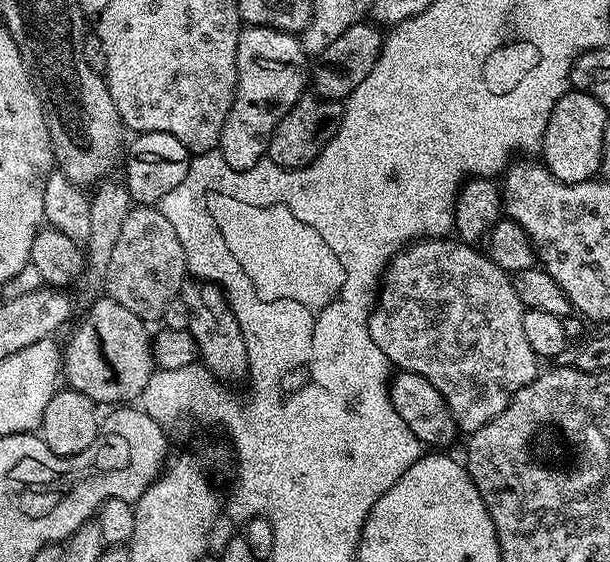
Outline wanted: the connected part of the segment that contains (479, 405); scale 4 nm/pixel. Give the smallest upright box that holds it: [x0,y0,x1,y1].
[368,237,538,432]

